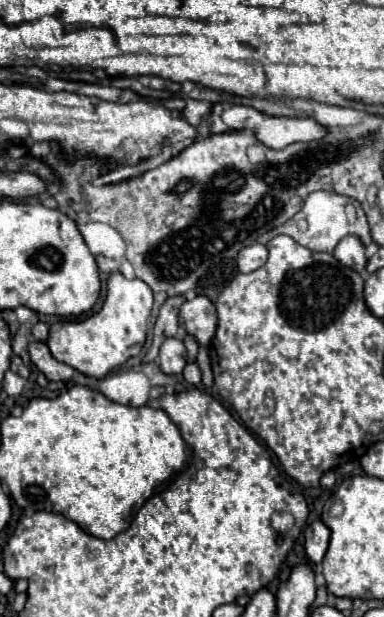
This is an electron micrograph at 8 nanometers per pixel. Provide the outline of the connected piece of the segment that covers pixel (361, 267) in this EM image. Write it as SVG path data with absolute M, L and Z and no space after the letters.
M349 235L349 237L343 237L339 241L339 245L335 247L333 251L335 259L339 259L339 263L343 263L345 267L351 267L355 269L357 273L363 273L365 271L365 265L367 265L367 257L365 257L365 247L363 243Z

